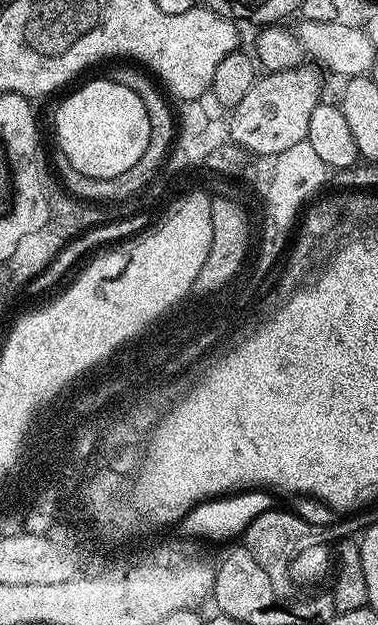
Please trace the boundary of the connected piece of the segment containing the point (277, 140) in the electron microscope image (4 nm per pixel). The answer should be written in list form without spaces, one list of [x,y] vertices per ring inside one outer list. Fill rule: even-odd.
[[[300,65],[288,71],[275,71],[256,78],[253,89],[241,100],[241,105],[230,108],[230,142],[246,143],[252,156],[276,157],[292,148],[297,142],[306,140],[309,117],[321,102],[323,79],[314,66]]]

